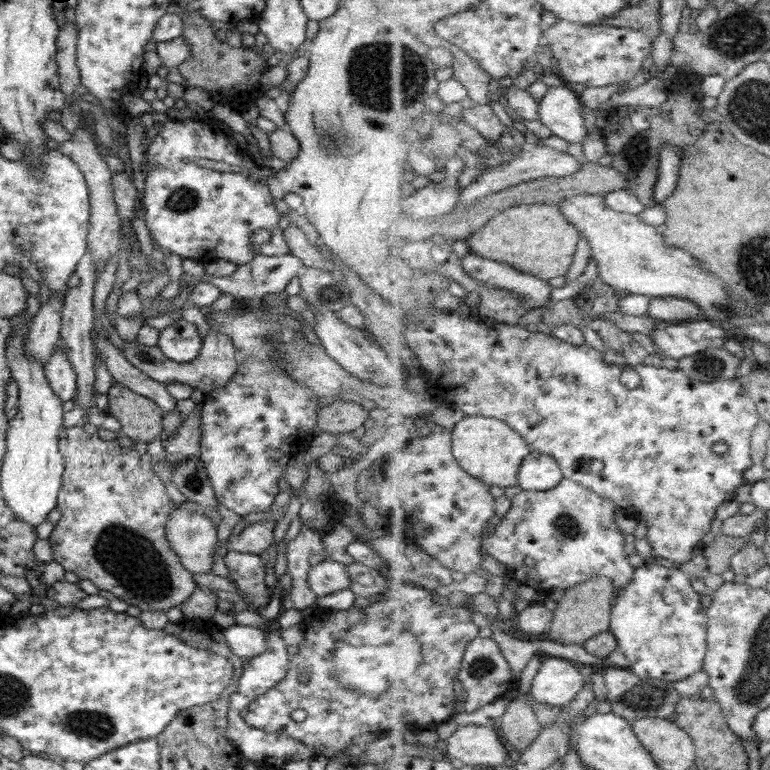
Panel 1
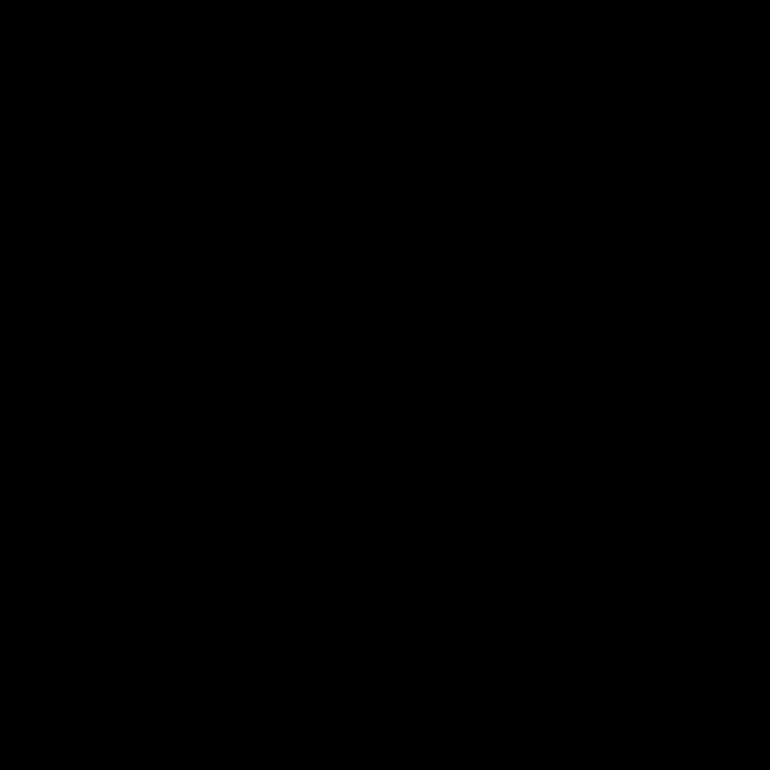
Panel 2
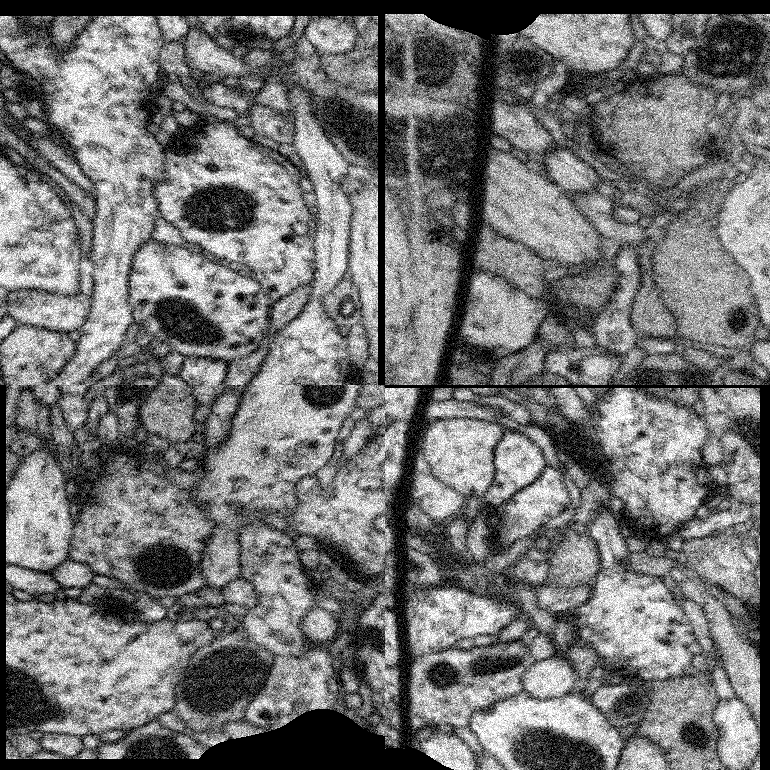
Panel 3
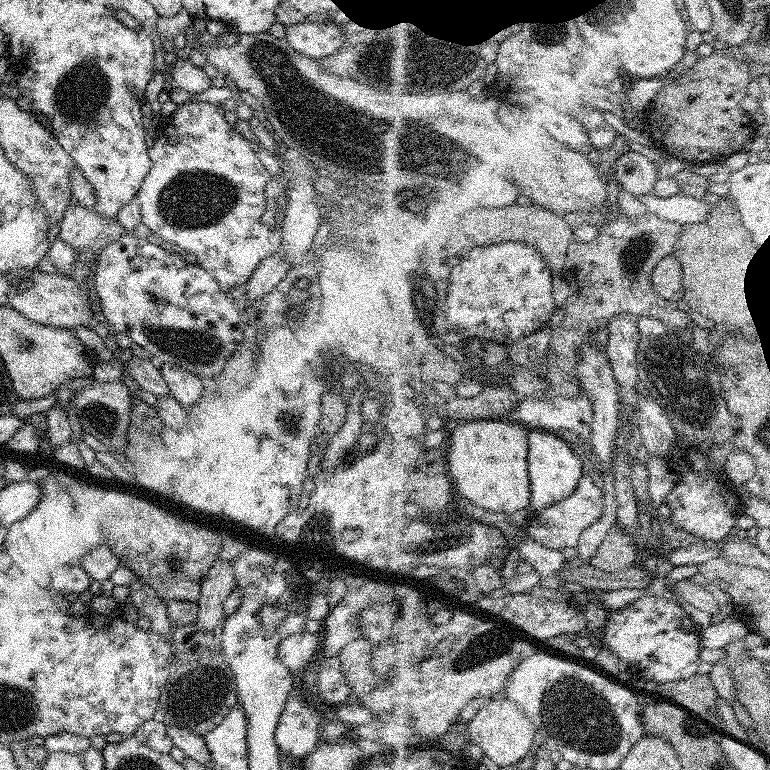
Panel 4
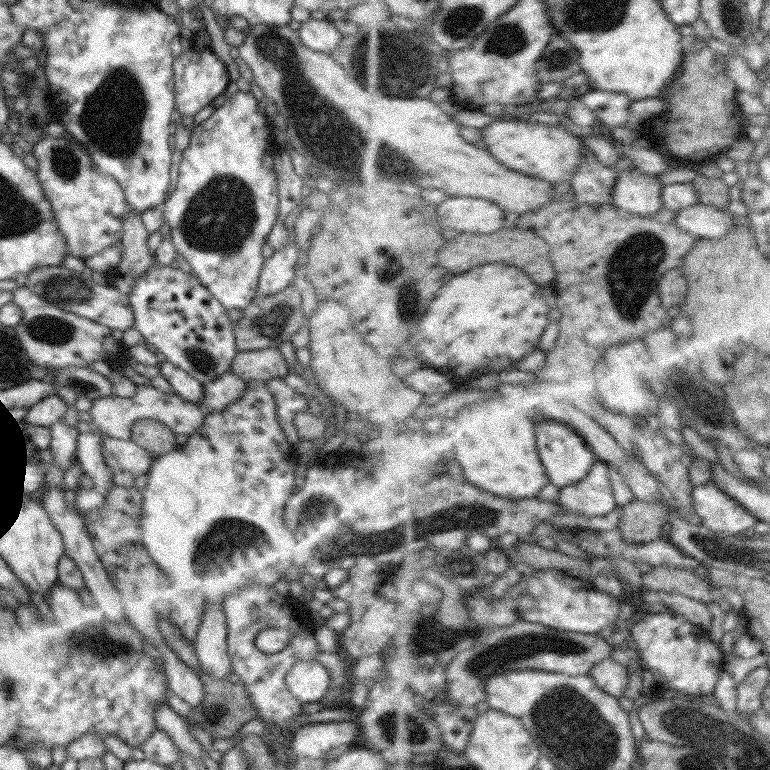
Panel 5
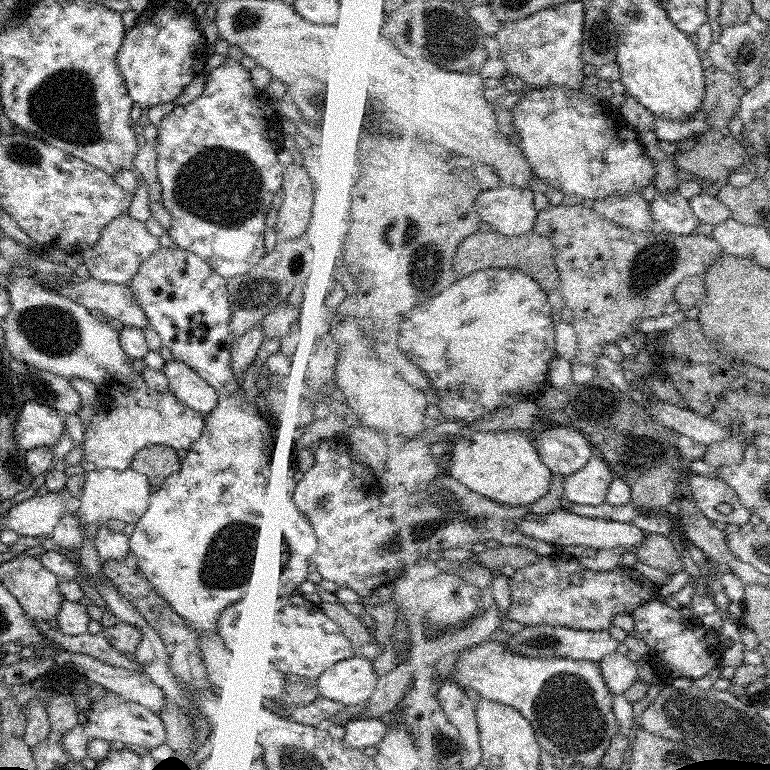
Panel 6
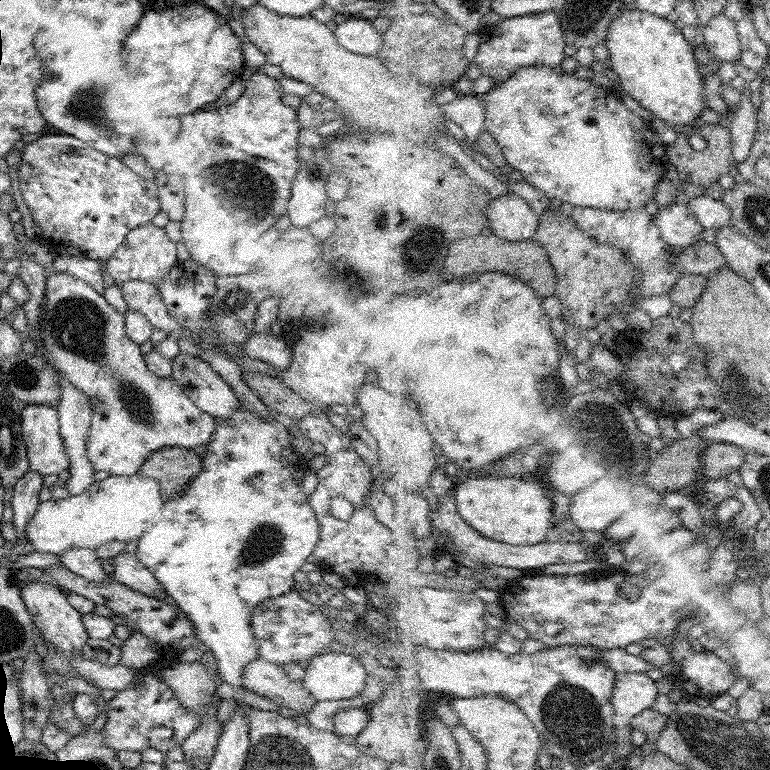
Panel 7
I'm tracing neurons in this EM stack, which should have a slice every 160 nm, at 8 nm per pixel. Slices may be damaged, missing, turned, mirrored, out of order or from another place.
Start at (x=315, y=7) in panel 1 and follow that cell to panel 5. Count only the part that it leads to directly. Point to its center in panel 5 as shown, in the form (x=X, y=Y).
(x=321, y=36)

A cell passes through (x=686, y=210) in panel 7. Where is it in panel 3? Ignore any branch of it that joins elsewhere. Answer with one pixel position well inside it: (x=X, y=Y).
(x=571, y=173)

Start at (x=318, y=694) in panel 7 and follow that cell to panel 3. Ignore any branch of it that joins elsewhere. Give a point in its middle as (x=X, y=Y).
(x=318, y=627)

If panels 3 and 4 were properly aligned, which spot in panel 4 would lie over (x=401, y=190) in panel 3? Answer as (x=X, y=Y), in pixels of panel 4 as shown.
(x=373, y=185)

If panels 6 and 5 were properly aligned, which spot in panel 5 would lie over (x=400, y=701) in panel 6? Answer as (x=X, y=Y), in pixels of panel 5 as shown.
(x=369, y=703)

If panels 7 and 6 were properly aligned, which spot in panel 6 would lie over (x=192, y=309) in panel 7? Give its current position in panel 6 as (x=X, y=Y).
(x=189, y=315)

